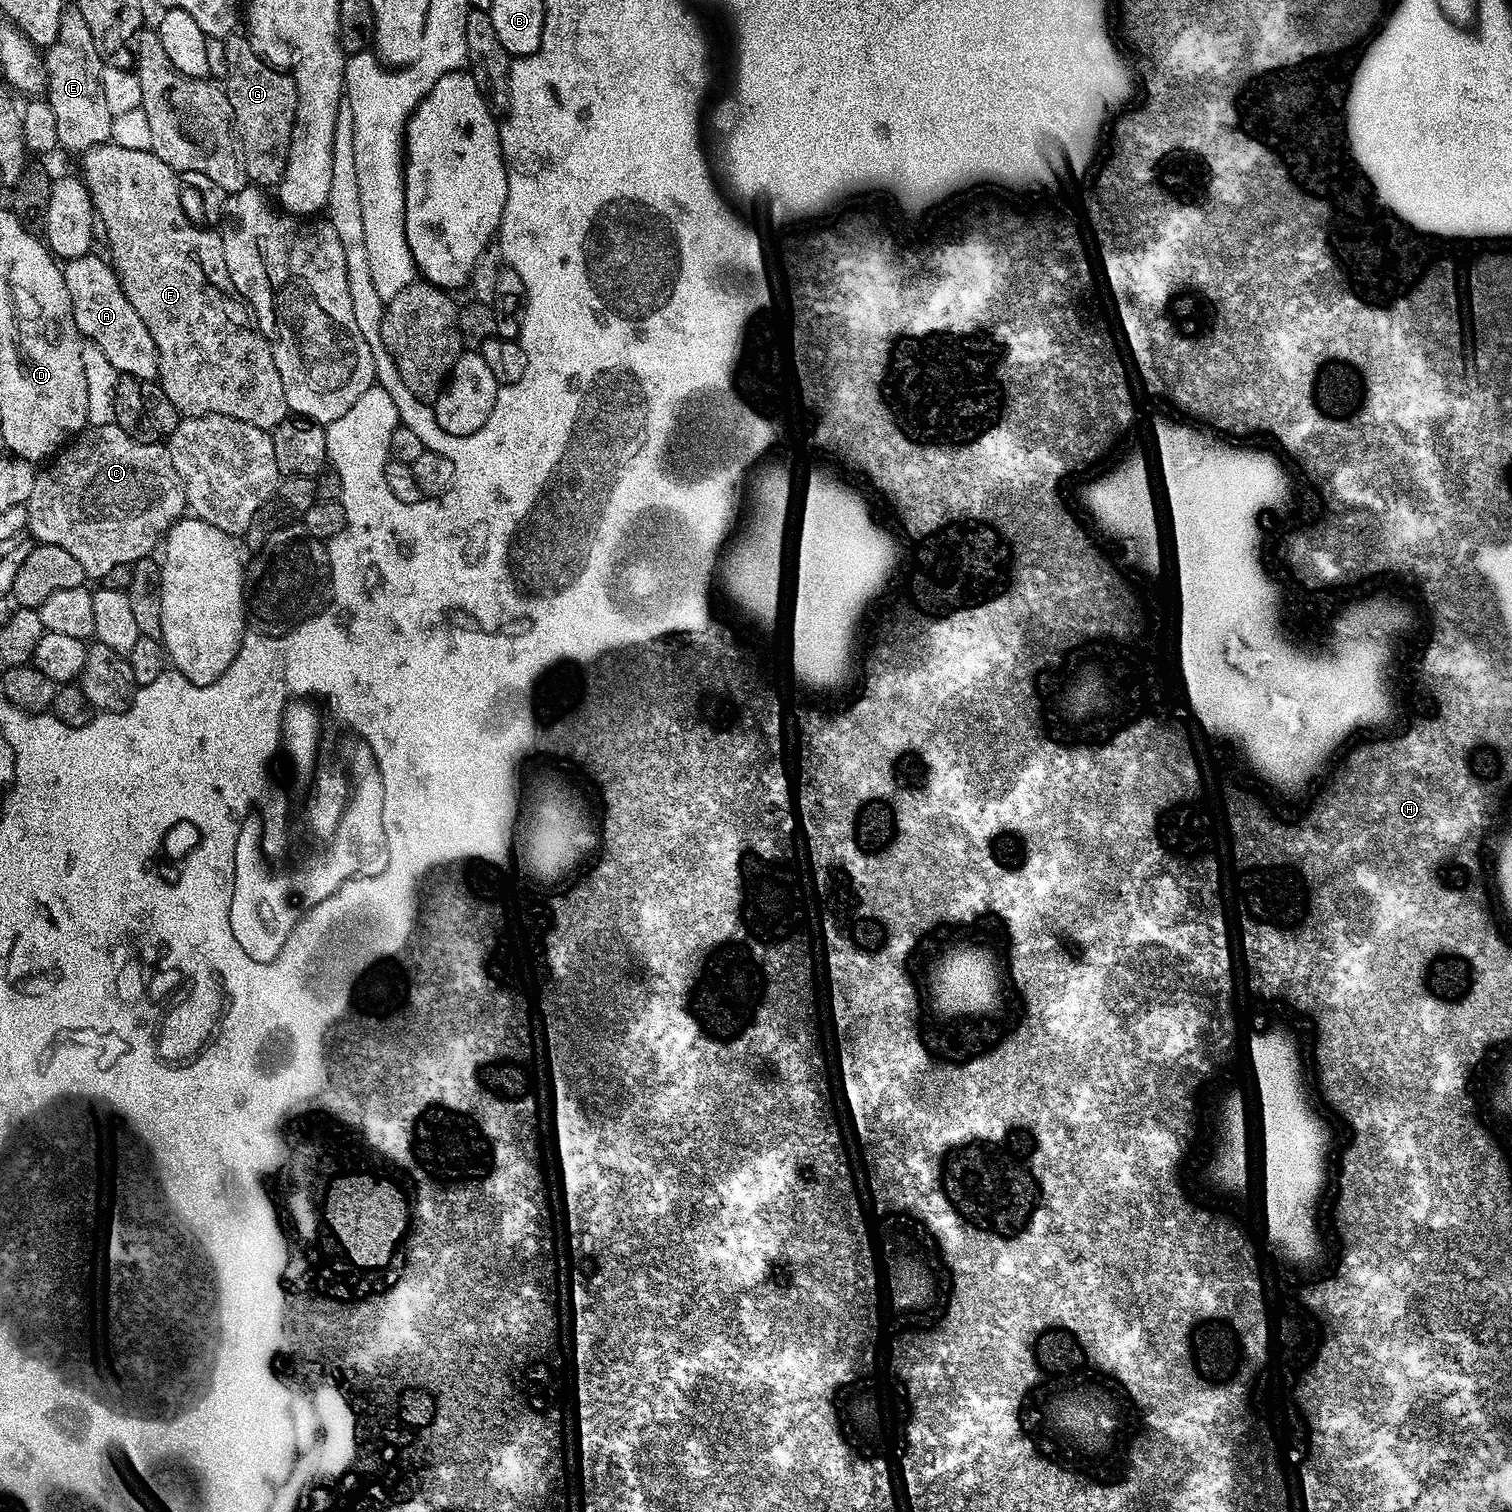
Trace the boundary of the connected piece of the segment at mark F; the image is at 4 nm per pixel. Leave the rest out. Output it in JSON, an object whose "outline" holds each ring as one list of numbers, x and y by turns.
{"outline":[[111,142,99,144,90,150,86,150,79,157,80,172,88,194,92,200,92,207,95,208,95,215,98,217,98,224,104,227,104,236,108,239,108,252,110,263,115,271,116,277,120,280,122,290,138,310,138,318,150,330,150,338,154,338,156,357,160,363,158,383,162,390,166,390,166,398,174,402,181,417,202,416,202,415,226,415,230,418,241,419,253,426,274,430,283,420,289,419,290,413,286,402,286,393,282,390,282,378,278,378,278,366,274,366,274,358,270,354,268,341,260,333,250,319,249,309,240,295,240,291,234,286,230,278,230,270,226,270,226,256,222,250,219,231,209,230,207,227,193,224,184,213,184,207,180,201,180,181,178,174,162,158,155,156,151,150,126,150,126,146,118,146]]}

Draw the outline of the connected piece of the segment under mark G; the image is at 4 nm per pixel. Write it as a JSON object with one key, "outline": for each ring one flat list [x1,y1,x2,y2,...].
{"outline":[[233,34,224,40,227,75,222,87,228,93,228,105,232,108,234,136,242,149,242,171,256,186,279,185,284,177,284,163,288,160,288,139,292,136,292,123,296,117,296,87,291,75,269,66,252,51,245,37]]}

